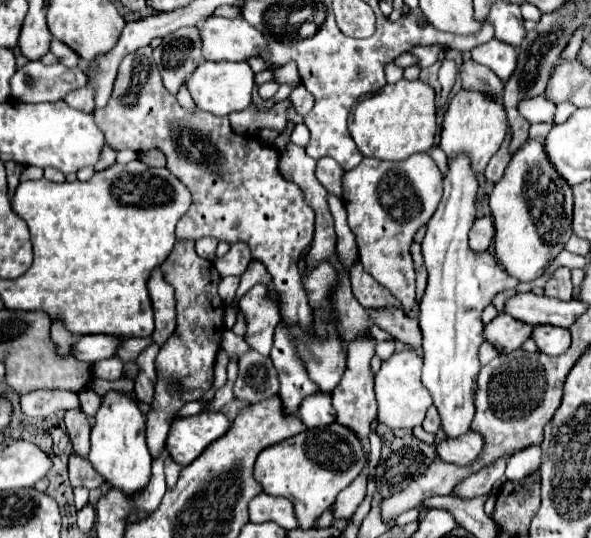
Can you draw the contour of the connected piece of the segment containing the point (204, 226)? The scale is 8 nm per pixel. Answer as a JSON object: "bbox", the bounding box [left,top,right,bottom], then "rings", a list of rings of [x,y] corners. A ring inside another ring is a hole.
{"bbox":[96,46,314,326],"rings":[[[144,46],[136,50],[134,54],[128,54],[120,68],[114,82],[114,92],[106,104],[106,108],[96,108],[96,124],[104,132],[108,146],[112,150],[150,150],[160,148],[168,160],[168,170],[186,184],[186,188],[192,192],[192,206],[188,212],[180,218],[176,226],[176,238],[216,238],[218,242],[246,242],[250,246],[252,258],[262,262],[266,270],[272,274],[272,288],[278,288],[278,294],[284,294],[286,306],[282,308],[282,322],[302,322],[302,326],[310,324],[310,306],[306,302],[306,294],[302,290],[300,272],[298,272],[298,258],[304,252],[304,248],[312,242],[314,234],[314,212],[310,206],[304,204],[302,192],[294,182],[284,180],[284,176],[278,170],[280,152],[272,146],[264,146],[254,138],[240,136],[232,130],[228,118],[218,118],[210,112],[190,112],[182,108],[174,94],[170,94],[164,88],[162,76],[158,72],[158,66],[150,60],[152,48]]]}

